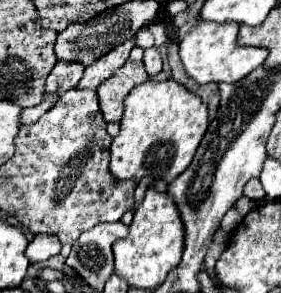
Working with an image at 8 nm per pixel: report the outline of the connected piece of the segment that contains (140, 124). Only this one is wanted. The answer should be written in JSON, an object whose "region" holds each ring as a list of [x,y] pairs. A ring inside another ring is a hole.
{"region":[[[147,81],[125,97],[125,113],[121,119],[121,131],[111,141],[111,175],[117,181],[133,179],[139,183],[143,177],[171,183],[181,175],[199,147],[199,141],[209,125],[207,105],[187,91],[183,85],[169,81]]]}

